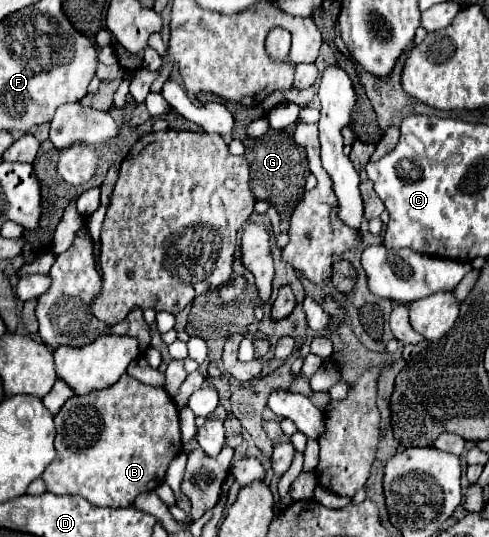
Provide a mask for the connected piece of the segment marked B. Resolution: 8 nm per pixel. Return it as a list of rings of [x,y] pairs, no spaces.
[[[123,375],[111,387],[71,397],[55,415],[55,429],[57,457],[47,465],[47,469],[41,475],[41,479],[47,485],[47,491],[55,495],[81,495],[97,507],[129,507],[133,505],[139,493],[155,491],[163,483],[169,463],[183,449],[179,431],[179,409],[169,397],[169,393],[163,387],[145,385],[129,375]]]

